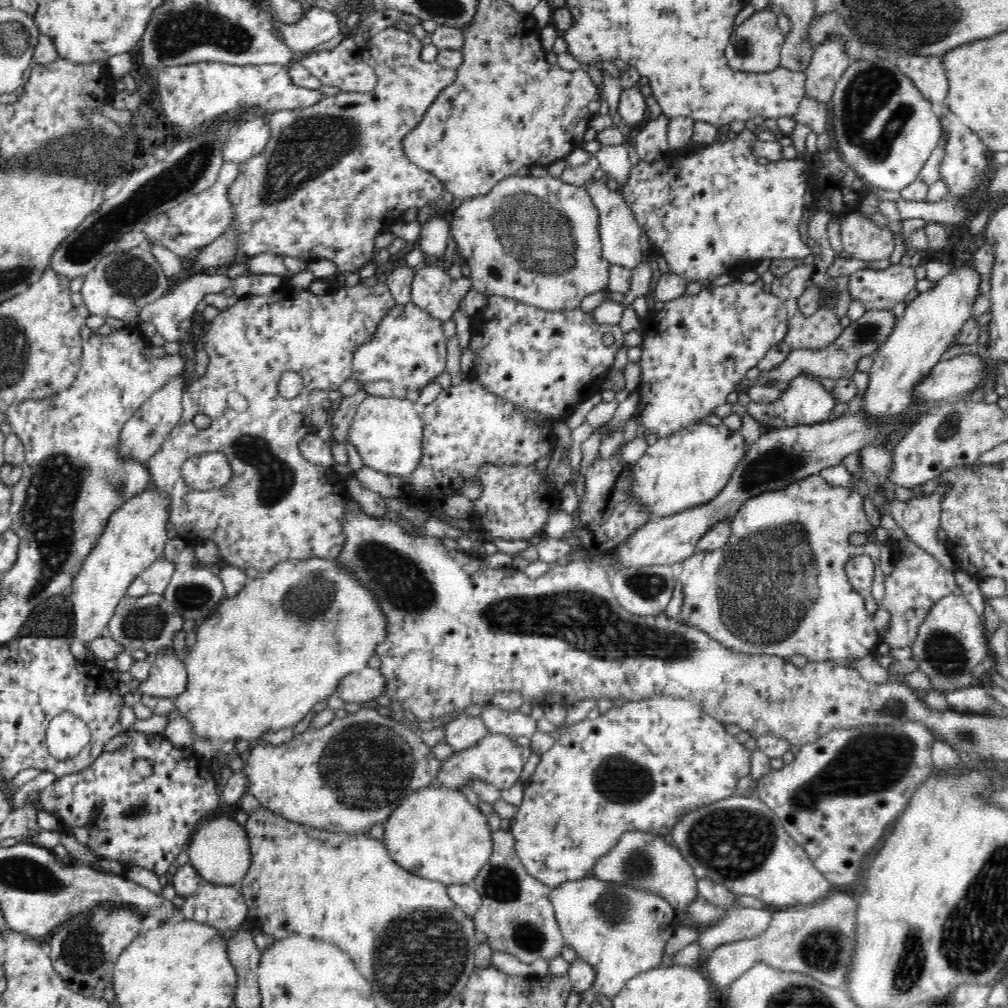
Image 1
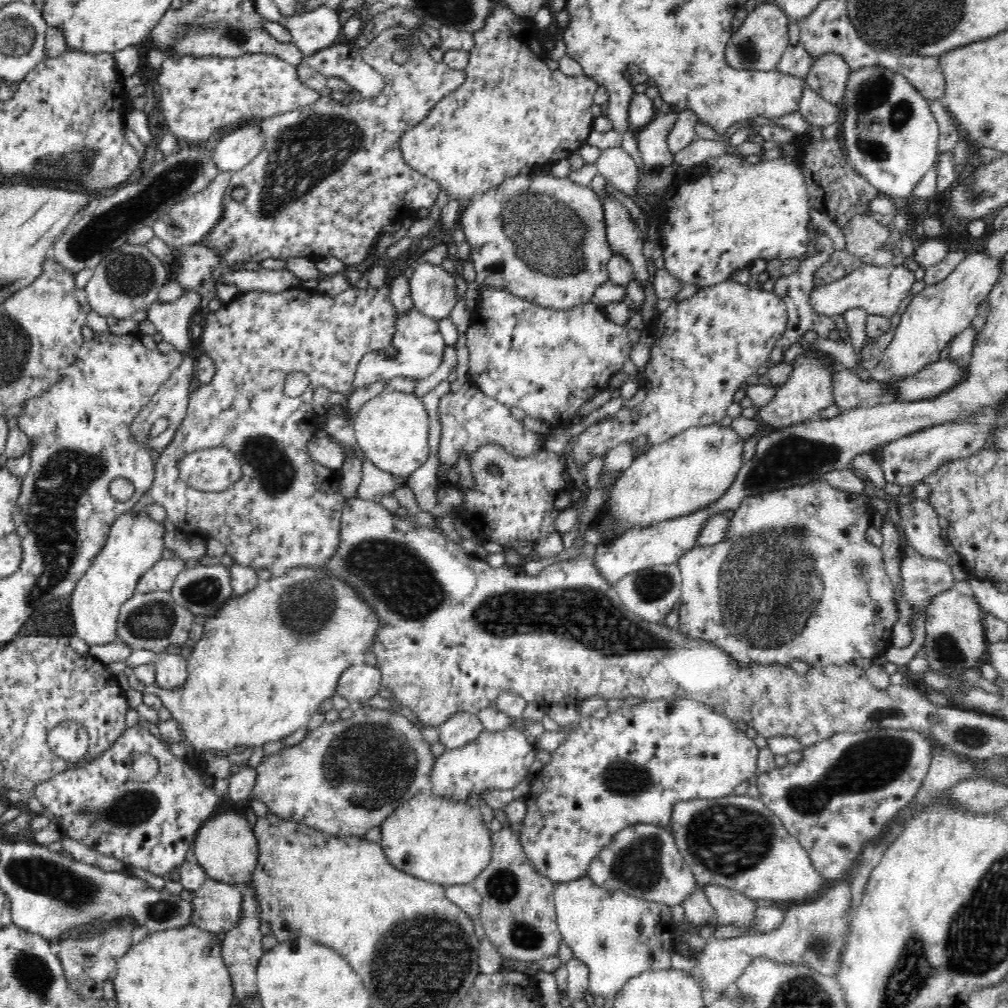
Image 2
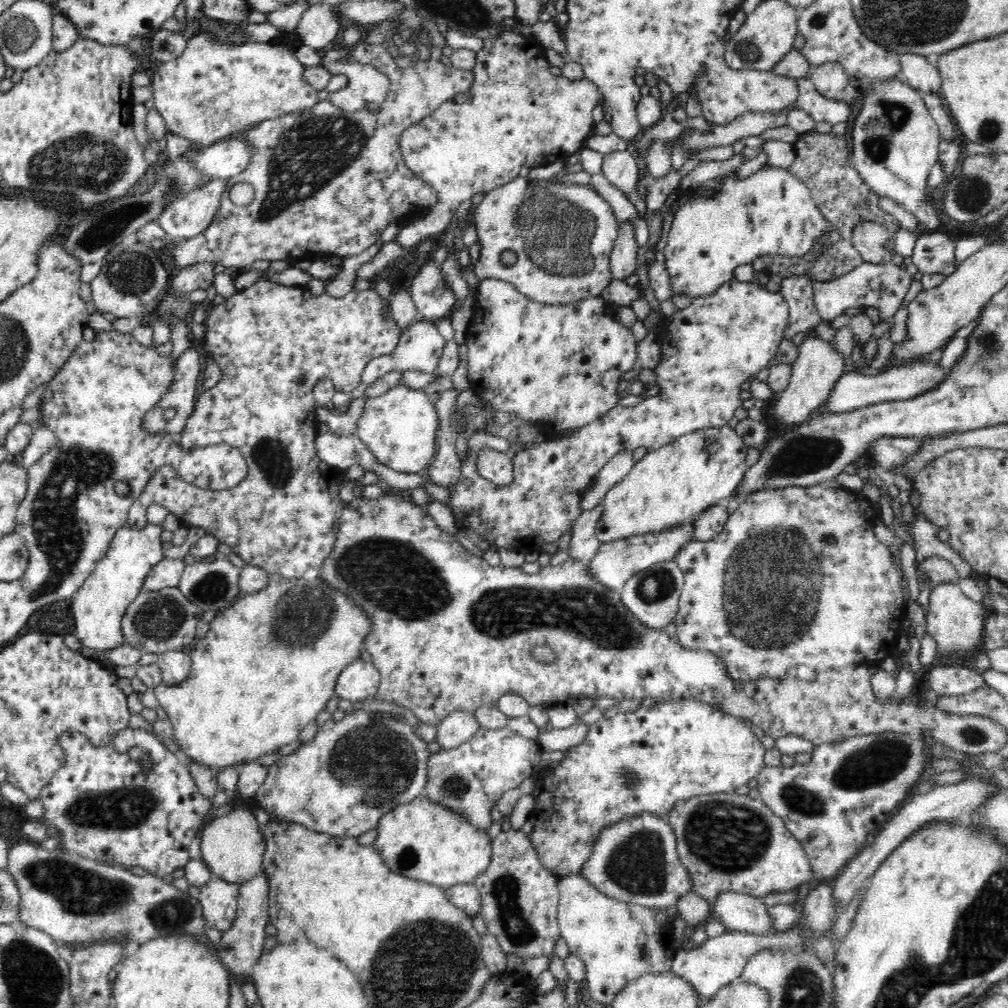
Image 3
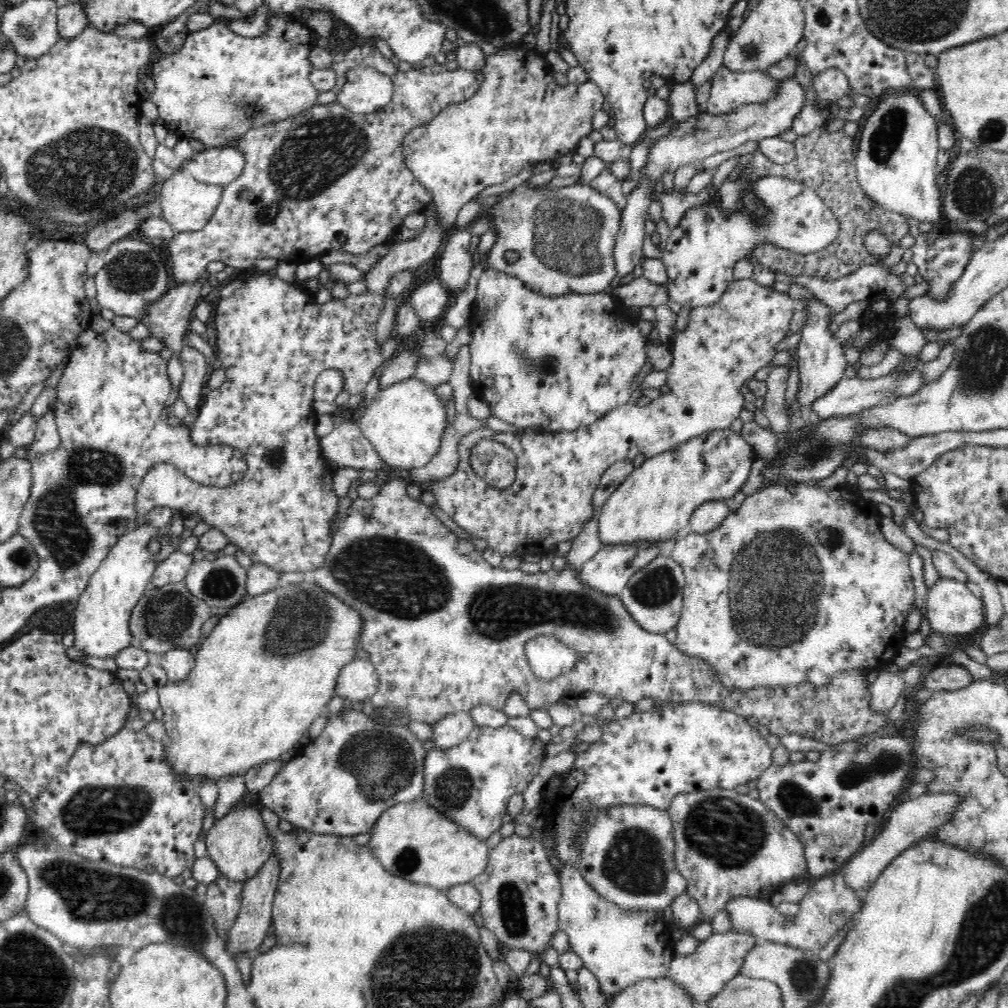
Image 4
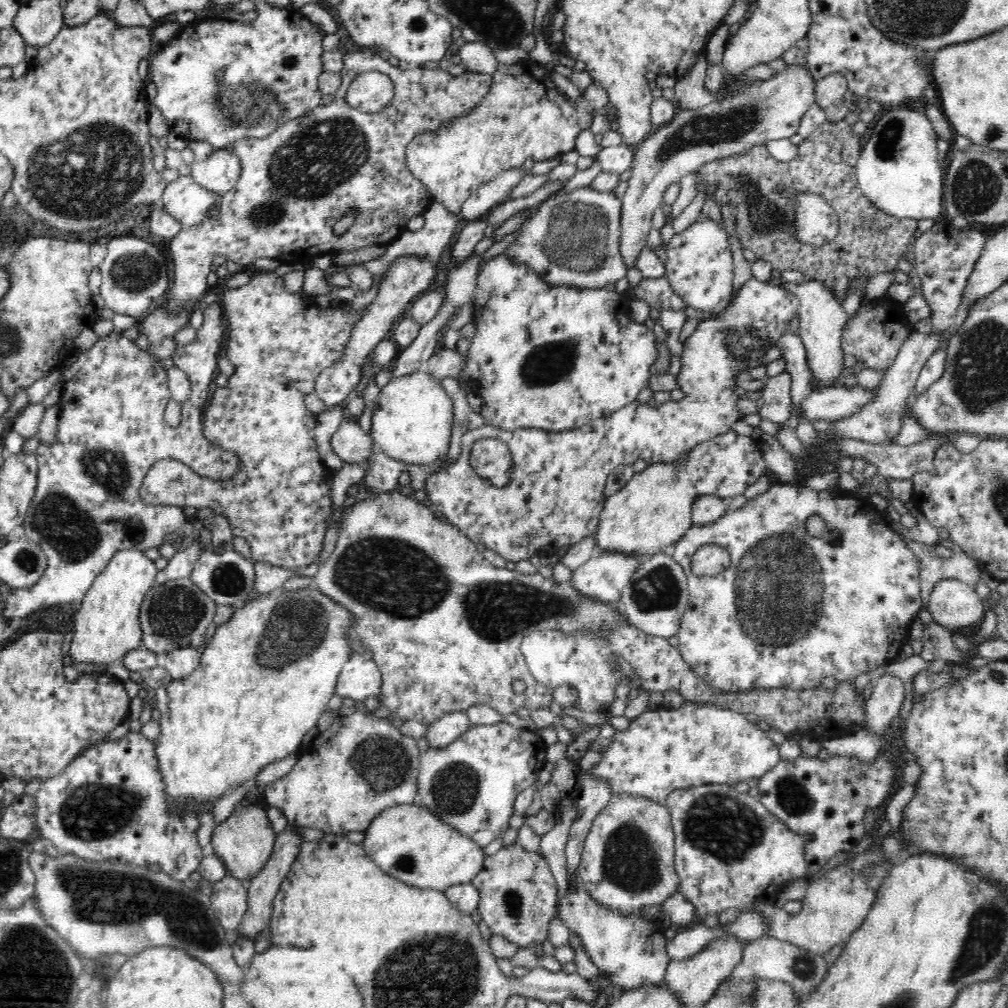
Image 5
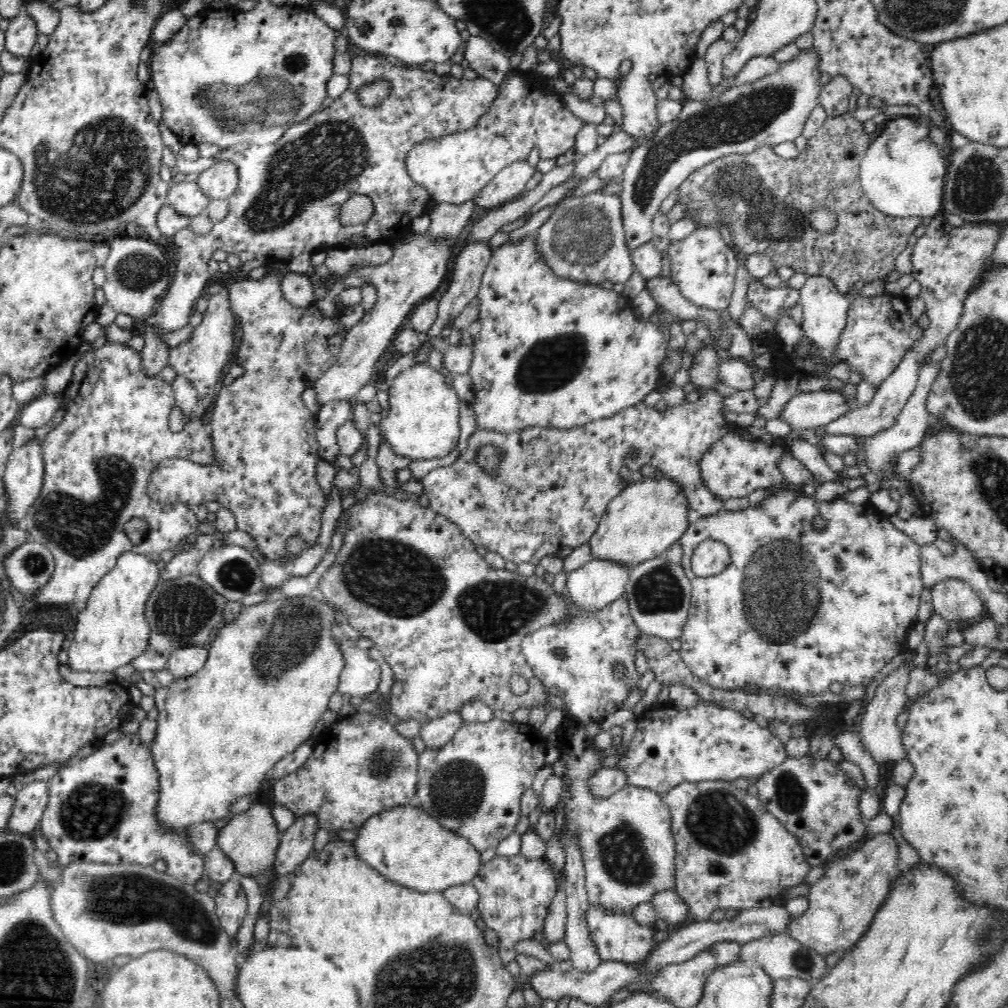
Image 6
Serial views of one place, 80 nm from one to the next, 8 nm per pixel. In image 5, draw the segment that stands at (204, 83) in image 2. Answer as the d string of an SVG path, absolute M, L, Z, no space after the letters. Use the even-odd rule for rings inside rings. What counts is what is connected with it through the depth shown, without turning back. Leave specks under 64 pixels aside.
M256 1L255 10L258 14L252 22L230 22L217 17L191 21L186 17L178 34L152 58L148 70L157 88L153 102L166 119L169 132L186 141L206 140L210 148L224 149L243 137L266 137L279 125L321 106L323 94L318 88L318 76L325 71L322 43L326 32L302 16L297 7L274 8Z

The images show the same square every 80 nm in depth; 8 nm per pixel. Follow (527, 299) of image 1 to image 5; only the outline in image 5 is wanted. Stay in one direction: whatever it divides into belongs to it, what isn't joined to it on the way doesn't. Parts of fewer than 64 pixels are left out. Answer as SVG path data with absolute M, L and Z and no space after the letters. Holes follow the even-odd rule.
M576 188L566 192L556 190L545 200L534 204L534 212L514 228L518 238L514 244L507 246L503 256L510 263L522 263L526 270L538 275L547 286L578 287L580 289L600 290L610 282L618 282L626 276L628 267L619 252L621 234L621 200L612 191L598 192L591 188Z

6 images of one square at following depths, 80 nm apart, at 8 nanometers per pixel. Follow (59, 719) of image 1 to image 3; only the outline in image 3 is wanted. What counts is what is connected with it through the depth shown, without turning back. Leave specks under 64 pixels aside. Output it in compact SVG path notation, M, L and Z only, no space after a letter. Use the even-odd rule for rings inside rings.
M130 727L105 747L92 746L84 734L73 730L63 733L56 741L64 751L65 762L50 782L44 784L39 799L44 807L42 819L57 830L61 848L102 863L140 866L161 877L172 875L174 870L182 870L188 864L191 860L188 846L203 828L212 798L206 798L198 790L188 763L179 754L174 754L147 730ZM146 762L149 767L144 769Z

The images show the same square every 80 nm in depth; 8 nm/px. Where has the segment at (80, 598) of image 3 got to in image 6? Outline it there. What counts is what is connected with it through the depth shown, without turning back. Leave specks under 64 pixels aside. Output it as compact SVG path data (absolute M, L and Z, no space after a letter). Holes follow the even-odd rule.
M123 552L114 568L102 576L92 590L86 608L77 617L76 629L69 647L67 664L76 672L114 672L144 654L150 638L145 606L150 594L160 583L156 562L146 555Z

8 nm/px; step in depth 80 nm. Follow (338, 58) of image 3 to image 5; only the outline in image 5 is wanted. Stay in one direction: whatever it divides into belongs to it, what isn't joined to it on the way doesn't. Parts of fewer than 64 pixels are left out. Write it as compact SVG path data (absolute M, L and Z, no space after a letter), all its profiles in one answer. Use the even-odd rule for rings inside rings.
M378 71L356 74L346 92L346 101L350 107L375 114L383 110L394 96L391 78Z

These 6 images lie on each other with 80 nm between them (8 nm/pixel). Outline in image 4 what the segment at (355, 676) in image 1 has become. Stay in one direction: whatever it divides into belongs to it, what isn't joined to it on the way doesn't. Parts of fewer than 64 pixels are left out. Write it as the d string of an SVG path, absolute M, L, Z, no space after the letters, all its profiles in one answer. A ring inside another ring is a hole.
M355 658L342 667L334 693L350 701L364 701L377 691L379 684L379 674L375 671L374 664L361 658Z

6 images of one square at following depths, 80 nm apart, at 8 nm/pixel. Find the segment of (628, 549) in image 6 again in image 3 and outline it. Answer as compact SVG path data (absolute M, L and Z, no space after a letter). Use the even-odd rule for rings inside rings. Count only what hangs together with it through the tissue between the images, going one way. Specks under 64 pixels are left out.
M728 425L686 433L663 448L646 453L630 473L603 499L596 537L602 543L642 533L660 533L671 526L693 522L712 504L734 495L746 472L748 447Z

